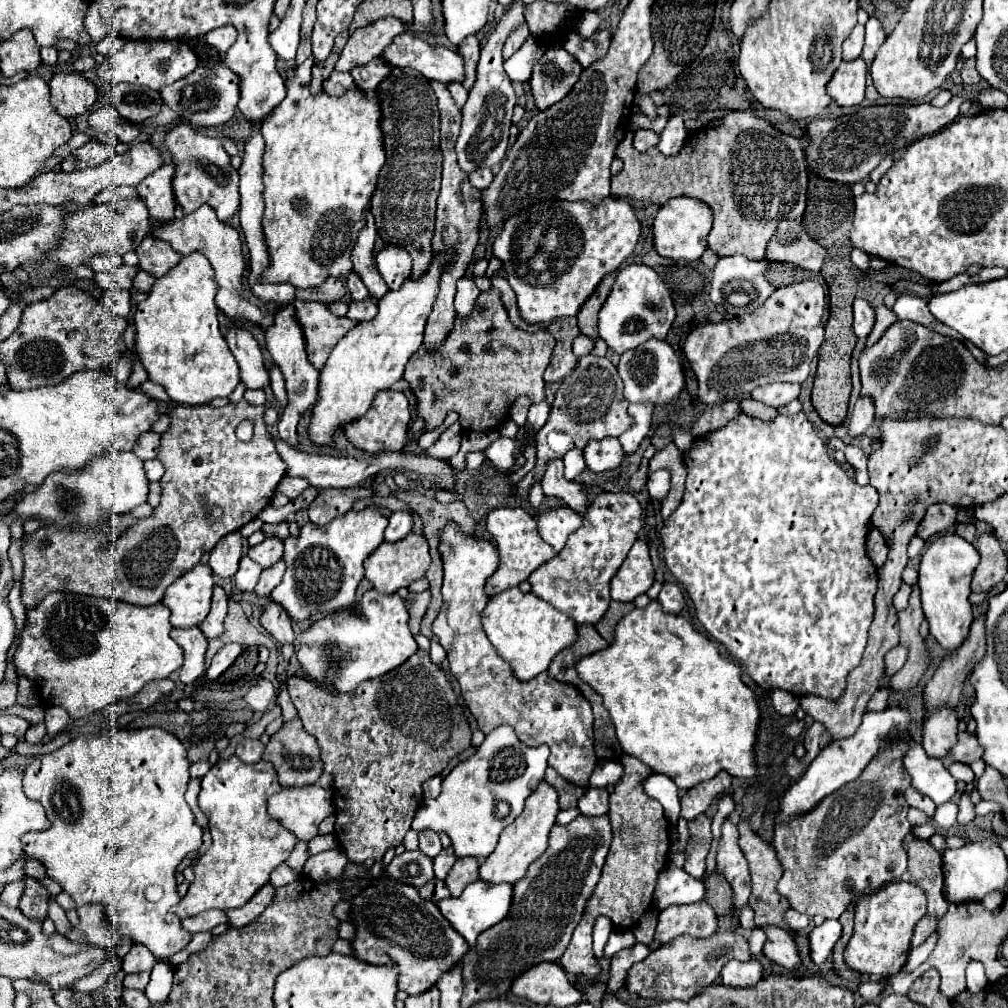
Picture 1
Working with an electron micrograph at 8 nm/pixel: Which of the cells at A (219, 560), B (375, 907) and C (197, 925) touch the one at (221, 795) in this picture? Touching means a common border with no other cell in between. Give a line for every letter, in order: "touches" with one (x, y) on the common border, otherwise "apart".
A: apart
B: apart
C: touches (205, 911)

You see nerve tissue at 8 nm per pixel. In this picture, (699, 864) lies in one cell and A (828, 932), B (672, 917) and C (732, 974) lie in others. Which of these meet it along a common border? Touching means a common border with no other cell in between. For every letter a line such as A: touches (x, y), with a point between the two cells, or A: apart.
A: apart
B: apart
C: apart

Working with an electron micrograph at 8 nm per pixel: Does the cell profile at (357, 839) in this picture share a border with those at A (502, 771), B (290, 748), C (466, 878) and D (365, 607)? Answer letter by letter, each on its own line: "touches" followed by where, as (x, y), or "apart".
A: touches (415, 813)
B: touches (315, 739)
C: apart
D: touches (362, 681)

